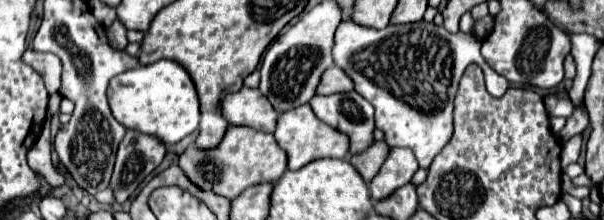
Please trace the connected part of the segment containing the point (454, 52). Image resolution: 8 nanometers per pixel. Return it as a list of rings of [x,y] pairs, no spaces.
[[[345,20],[335,30],[333,62],[353,80],[355,90],[373,104],[375,124],[383,130],[385,142],[411,148],[419,166],[429,168],[453,136],[453,98],[465,68],[473,62],[479,64],[487,90],[495,98],[509,88],[509,82],[483,60],[479,50],[479,38],[465,32],[451,34],[443,26],[425,20],[383,30]]]

